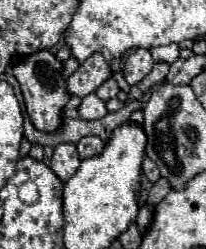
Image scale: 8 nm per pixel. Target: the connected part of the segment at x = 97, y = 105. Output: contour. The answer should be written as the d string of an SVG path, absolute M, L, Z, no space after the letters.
M91 93L91 95L83 97L83 101L81 101L81 105L79 105L79 109L77 109L77 111L79 111L81 119L85 119L85 121L103 119L103 117L107 115L105 103L103 103L95 93Z

